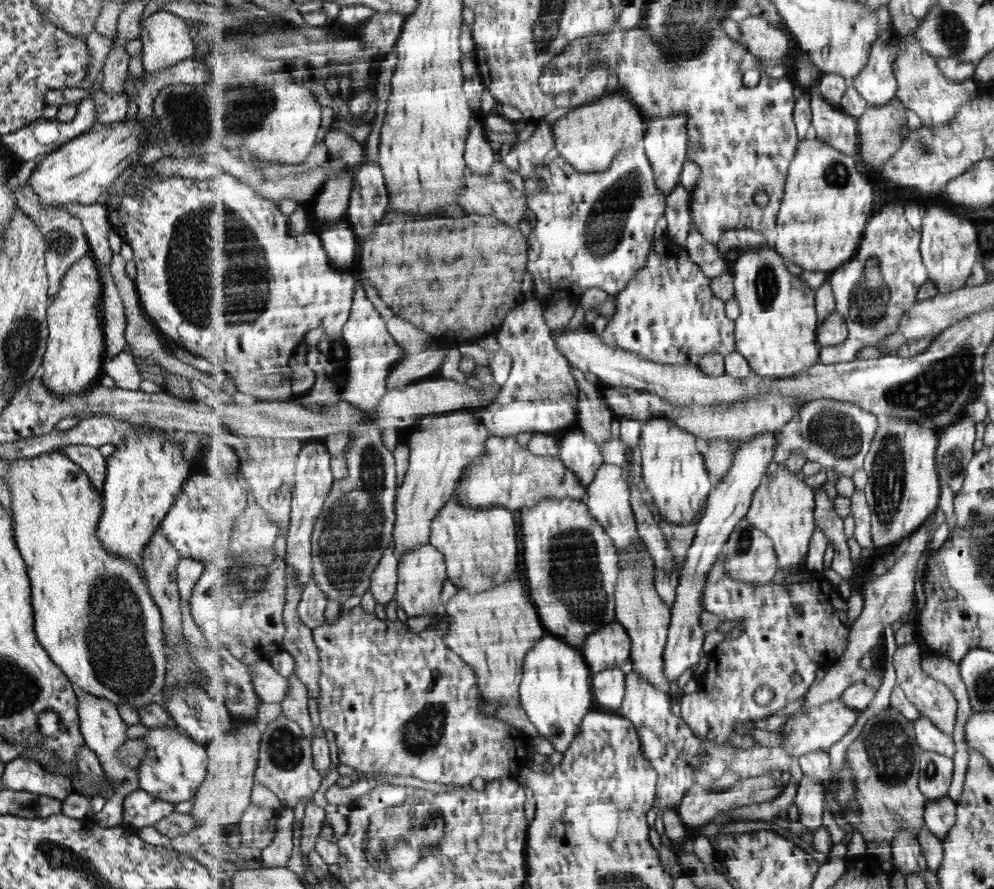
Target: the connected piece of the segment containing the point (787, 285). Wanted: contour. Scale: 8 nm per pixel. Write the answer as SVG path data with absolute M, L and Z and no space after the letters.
M773 243L771 247L740 248L733 276L736 299L742 310L736 321L736 349L749 361L754 373L765 378L785 380L807 368L815 367L817 358L820 358L820 351L817 350L817 328L821 324L816 309L816 290L808 287L799 275L787 270L785 257L777 252Z

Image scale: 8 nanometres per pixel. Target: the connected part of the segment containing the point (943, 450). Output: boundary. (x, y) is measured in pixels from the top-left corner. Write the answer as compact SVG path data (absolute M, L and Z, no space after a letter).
M965 416L957 424L938 431L940 446L936 459L940 481L956 495L963 488L967 465L976 453L975 420Z

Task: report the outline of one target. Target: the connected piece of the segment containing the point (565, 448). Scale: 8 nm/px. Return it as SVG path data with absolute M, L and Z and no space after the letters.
M583 429L568 432L560 437L560 459L587 487L595 478L597 469L605 463L599 444L585 434Z

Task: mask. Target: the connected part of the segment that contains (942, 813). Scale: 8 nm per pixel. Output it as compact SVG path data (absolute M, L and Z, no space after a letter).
M949 796L929 801L925 821L930 832L942 842L957 821L957 802L953 802Z

